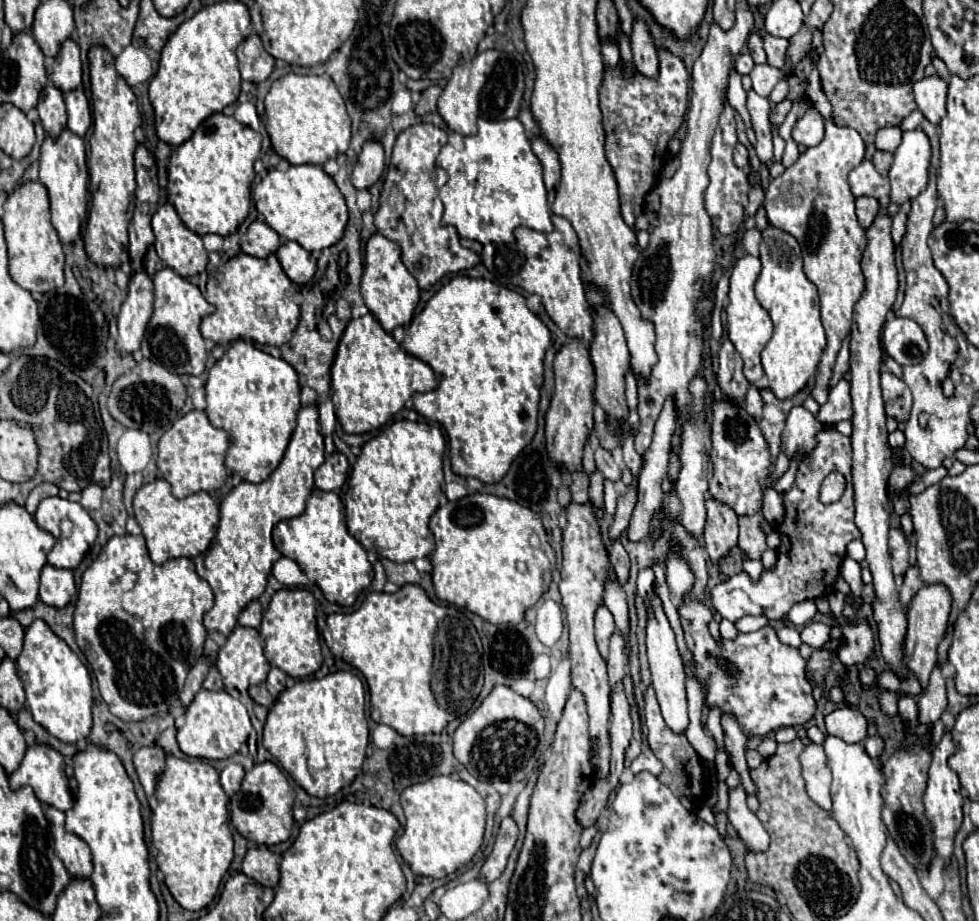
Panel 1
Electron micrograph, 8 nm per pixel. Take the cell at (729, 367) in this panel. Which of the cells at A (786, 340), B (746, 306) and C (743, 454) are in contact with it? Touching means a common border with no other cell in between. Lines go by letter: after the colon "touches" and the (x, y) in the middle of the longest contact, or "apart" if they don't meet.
A: apart
B: touches (741, 359)
C: touches (733, 401)

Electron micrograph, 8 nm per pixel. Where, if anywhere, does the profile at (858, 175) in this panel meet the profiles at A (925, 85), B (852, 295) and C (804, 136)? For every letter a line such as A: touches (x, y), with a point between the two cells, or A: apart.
A: apart
B: touches (848, 181)
C: apart

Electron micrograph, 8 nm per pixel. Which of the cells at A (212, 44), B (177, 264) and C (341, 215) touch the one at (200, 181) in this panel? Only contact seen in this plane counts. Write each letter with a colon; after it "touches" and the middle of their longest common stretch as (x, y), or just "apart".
A: touches (196, 128)
B: touches (182, 220)
C: touches (251, 191)

